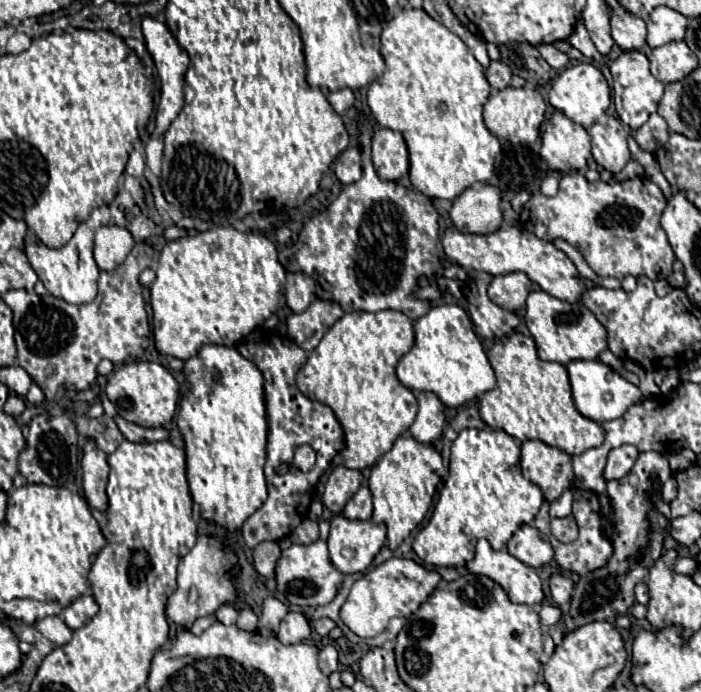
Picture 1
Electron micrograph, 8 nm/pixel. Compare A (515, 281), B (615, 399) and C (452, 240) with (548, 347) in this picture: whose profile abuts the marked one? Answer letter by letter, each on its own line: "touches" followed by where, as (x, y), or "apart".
A: touches (526, 298)
B: touches (581, 359)
C: touches (558, 298)

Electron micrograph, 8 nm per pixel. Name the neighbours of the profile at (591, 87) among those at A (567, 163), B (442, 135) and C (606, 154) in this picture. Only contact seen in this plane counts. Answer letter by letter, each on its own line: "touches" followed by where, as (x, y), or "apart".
A: touches (572, 120)
B: apart
C: touches (597, 122)

